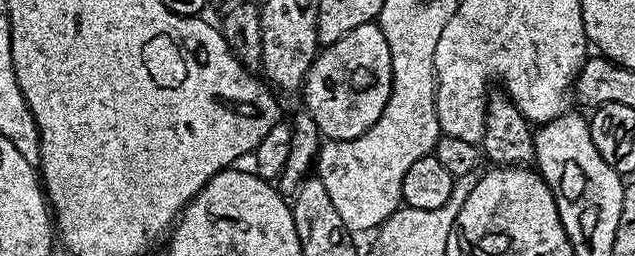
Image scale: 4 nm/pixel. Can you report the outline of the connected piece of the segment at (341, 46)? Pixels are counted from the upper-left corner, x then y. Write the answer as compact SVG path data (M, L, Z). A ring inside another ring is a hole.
M376 22L354 28L342 40L323 47L317 53L310 72L304 77L303 105L314 116L321 135L333 142L362 136L382 116L392 91L390 44Z

